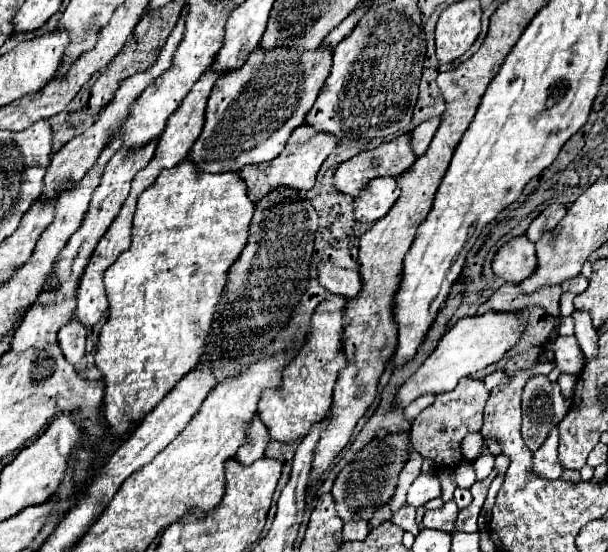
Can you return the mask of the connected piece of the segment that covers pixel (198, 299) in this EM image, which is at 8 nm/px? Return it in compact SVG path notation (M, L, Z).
M184 160L180 162L178 166L174 166L172 170L164 170L158 180L152 184L152 188L148 188L140 200L138 200L138 210L136 210L136 216L134 216L134 226L132 226L132 246L110 266L110 270L106 270L104 274L104 284L106 284L106 292L108 292L108 300L110 300L110 316L108 316L108 322L102 326L100 330L100 338L98 338L98 350L96 350L96 368L100 370L102 374L102 380L104 380L104 420L108 422L108 428L112 430L112 434L108 434L108 440L104 438L100 446L96 446L96 450L86 450L86 448L80 448L78 450L78 464L74 468L74 484L76 488L82 488L82 492L88 488L88 484L92 482L92 466L94 466L94 460L98 454L108 454L110 448L112 448L112 442L114 440L120 440L124 436L128 436L136 424L148 414L152 412L160 398L164 398L164 394L168 394L168 390L172 390L172 386L176 386L176 382L180 382L180 378L184 378L198 362L200 362L200 356L204 354L206 350L206 340L210 336L210 330L212 330L212 322L216 318L216 304L220 302L220 296L224 292L224 284L226 284L226 276L228 276L228 270L232 266L232 262L236 262L236 258L240 256L240 252L244 250L246 242L248 242L248 226L252 222L252 214L254 214L254 204L248 200L248 194L246 194L246 186L244 186L244 180L236 174L236 172L226 172L226 174L204 174L204 172L198 172L198 166Z

